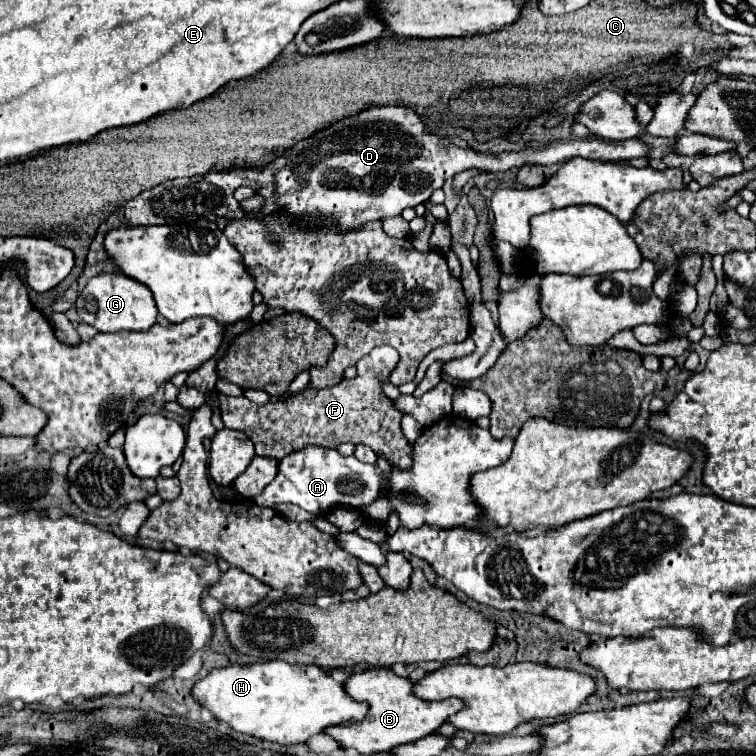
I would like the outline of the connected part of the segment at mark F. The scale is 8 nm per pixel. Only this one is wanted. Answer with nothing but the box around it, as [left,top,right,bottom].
[220,346,412,468]

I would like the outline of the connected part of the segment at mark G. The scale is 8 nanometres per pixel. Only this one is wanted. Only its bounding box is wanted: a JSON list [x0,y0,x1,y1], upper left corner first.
[74,272,158,332]

